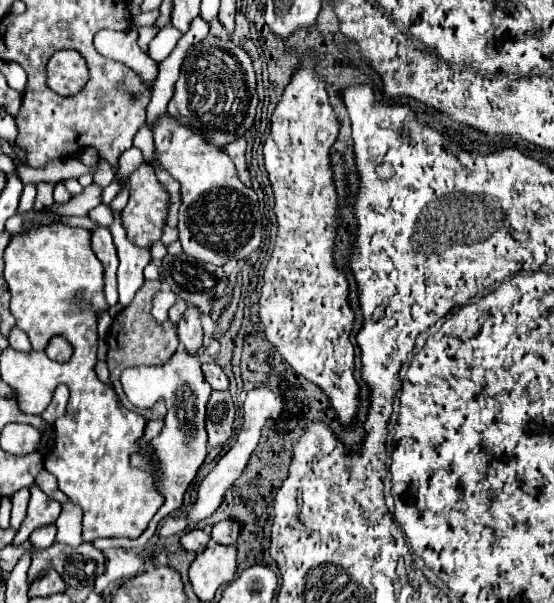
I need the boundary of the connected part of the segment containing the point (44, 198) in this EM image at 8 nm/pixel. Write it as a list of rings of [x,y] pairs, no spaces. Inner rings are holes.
[[[39,184],[37,186],[39,188],[39,194],[37,194],[37,198],[35,198],[35,204],[33,204],[33,210],[45,210],[45,208],[49,208],[51,204],[53,204],[53,184]]]

